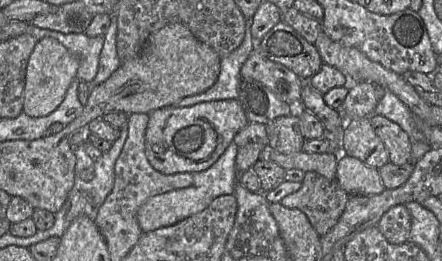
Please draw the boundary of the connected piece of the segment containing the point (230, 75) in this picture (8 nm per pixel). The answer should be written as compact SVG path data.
M246 20L246 32L242 44L220 59L220 73L216 83L207 91L187 96L175 104L188 107L202 102L237 99L242 81L241 68L255 49L255 40L250 31L252 20Z

